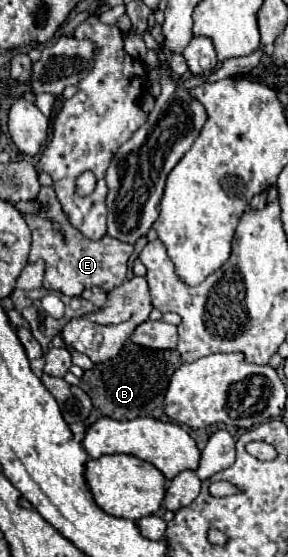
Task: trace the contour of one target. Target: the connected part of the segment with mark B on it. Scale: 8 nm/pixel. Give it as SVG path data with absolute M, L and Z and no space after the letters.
M131 340L123 346L119 356L95 364L91 370L85 370L81 378L81 388L93 400L93 412L85 426L89 428L99 418L113 418L113 420L135 420L137 416L149 416L157 420L167 420L163 412L163 396L169 386L169 378L181 366L181 356L177 350L163 350L155 352L149 348L141 348Z

